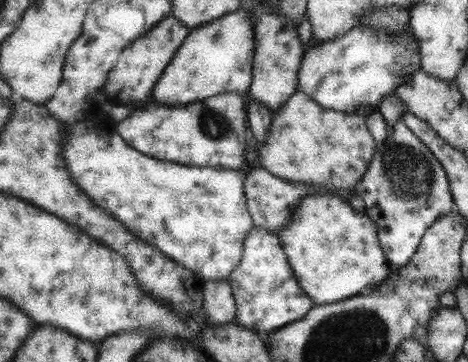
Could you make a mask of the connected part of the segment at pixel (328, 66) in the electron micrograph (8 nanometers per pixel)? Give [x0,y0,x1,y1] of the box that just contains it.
[297,25,421,118]

